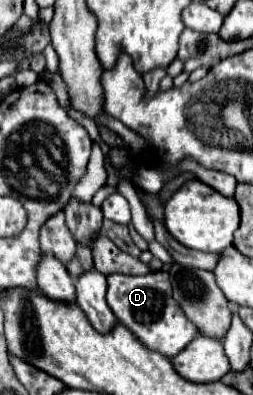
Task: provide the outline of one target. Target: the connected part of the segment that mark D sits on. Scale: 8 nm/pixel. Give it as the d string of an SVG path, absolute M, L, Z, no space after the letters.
M149 272L145 276L107 276L107 304L121 324L125 324L149 350L161 352L169 358L179 354L199 332L197 326L185 316L181 306L171 296L169 274Z

